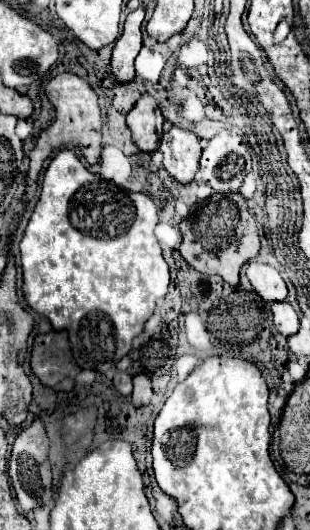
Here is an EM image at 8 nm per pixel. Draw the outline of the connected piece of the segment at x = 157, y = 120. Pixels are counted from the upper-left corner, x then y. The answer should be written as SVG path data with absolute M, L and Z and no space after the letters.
M143 95L127 115L127 127L131 129L133 141L141 151L155 151L163 133L163 113L159 103L151 95Z

